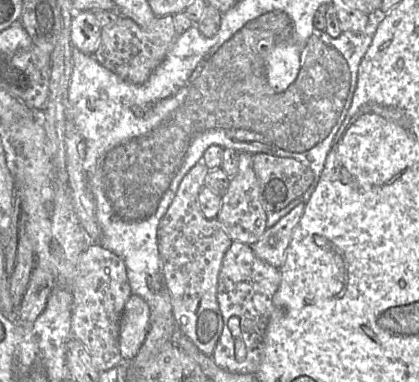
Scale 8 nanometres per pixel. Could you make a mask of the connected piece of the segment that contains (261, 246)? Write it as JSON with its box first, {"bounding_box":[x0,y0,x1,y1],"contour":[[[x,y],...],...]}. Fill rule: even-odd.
{"bounding_box":[251,201,305,269],"contour":[[[301,201],[274,226],[267,227],[262,237],[251,246],[259,259],[280,269],[290,244],[293,230],[303,215],[305,205]]]}

